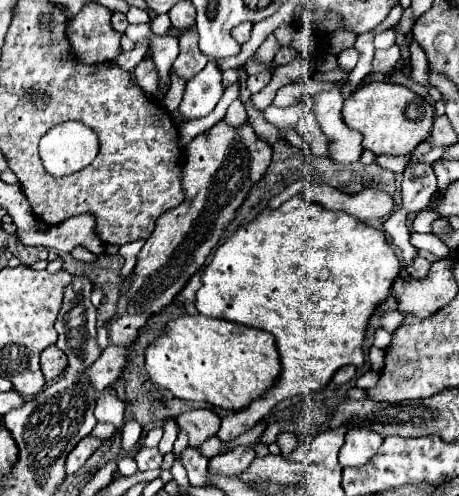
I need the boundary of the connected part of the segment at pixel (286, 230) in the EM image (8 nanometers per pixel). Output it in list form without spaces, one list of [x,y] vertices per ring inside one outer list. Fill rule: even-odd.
[[[294,196],[280,208],[264,208],[252,222],[240,226],[222,246],[216,248],[212,262],[202,272],[202,286],[196,292],[196,308],[204,316],[254,326],[276,338],[282,370],[274,386],[256,398],[243,413],[222,419],[220,440],[234,440],[250,430],[282,400],[310,390],[324,388],[342,366],[364,364],[362,338],[374,308],[392,294],[392,282],[400,274],[400,262],[380,230],[358,222],[346,212],[324,210],[320,204]]]

